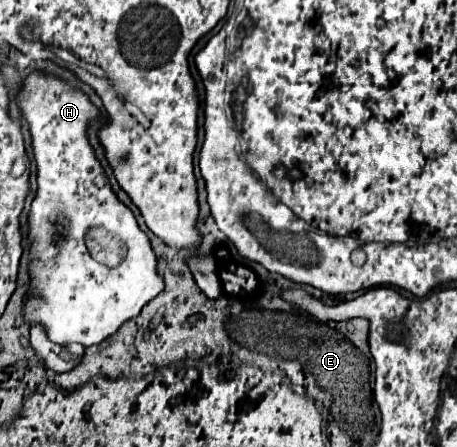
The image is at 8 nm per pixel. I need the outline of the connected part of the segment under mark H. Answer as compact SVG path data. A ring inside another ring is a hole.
M32 71L18 89L16 101L30 127L38 165L38 189L28 213L30 285L24 299L24 321L28 327L40 325L58 345L100 345L164 291L156 253L134 213L112 191L88 141L90 123L102 115L90 97L62 77ZM100 225L118 231L128 245L126 259L114 269L92 259L84 243L86 231Z

